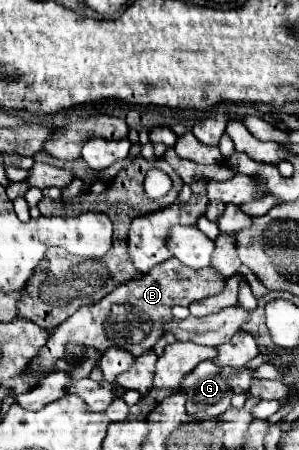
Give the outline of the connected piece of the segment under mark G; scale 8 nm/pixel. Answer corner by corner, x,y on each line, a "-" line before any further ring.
210,360
208,362
200,362
200,366
196,366
196,370
192,370
192,374
188,374
188,378
184,378
184,382
180,384
180,392
188,394
186,412
196,422
210,420
212,416
218,416
224,410
228,410
230,398
234,394
246,392
252,380
254,380
252,378
252,370
248,370
248,368
218,368

